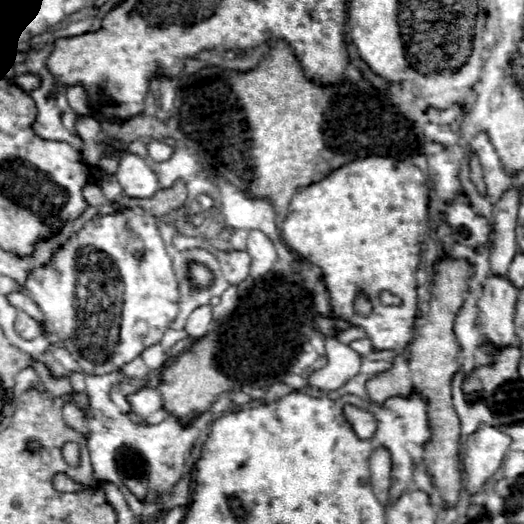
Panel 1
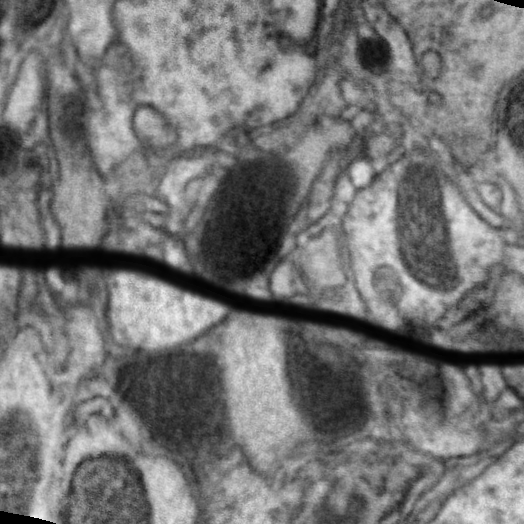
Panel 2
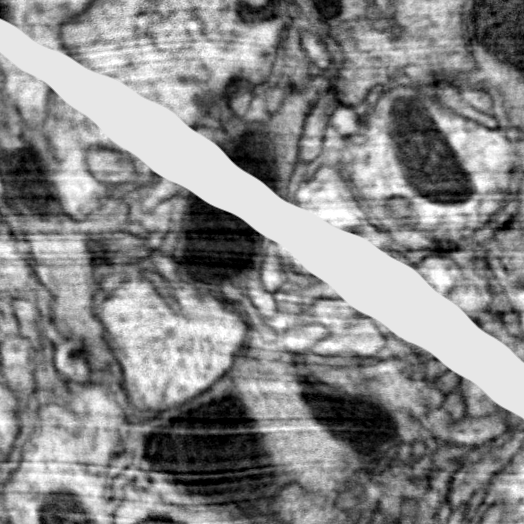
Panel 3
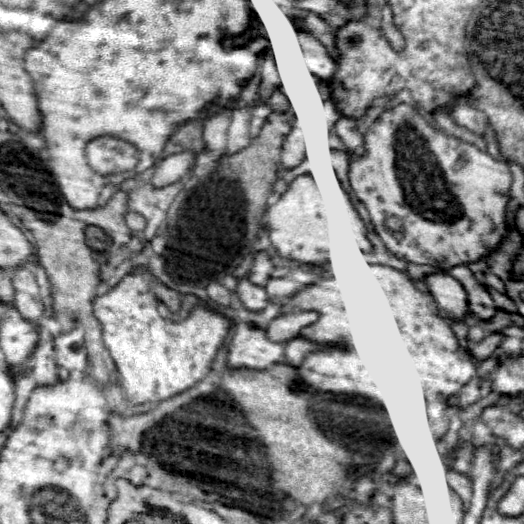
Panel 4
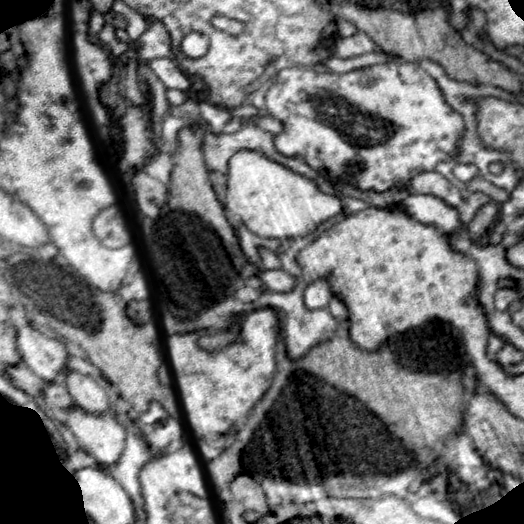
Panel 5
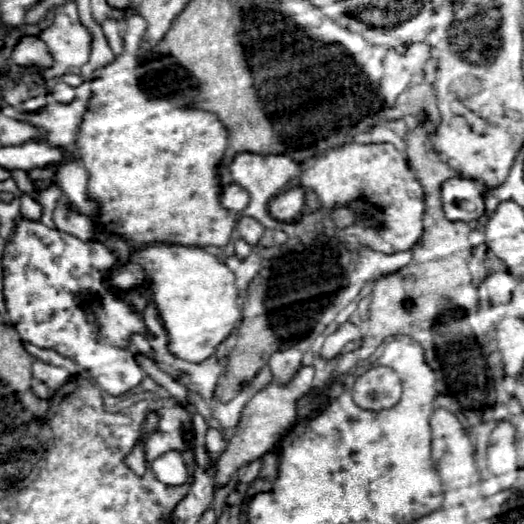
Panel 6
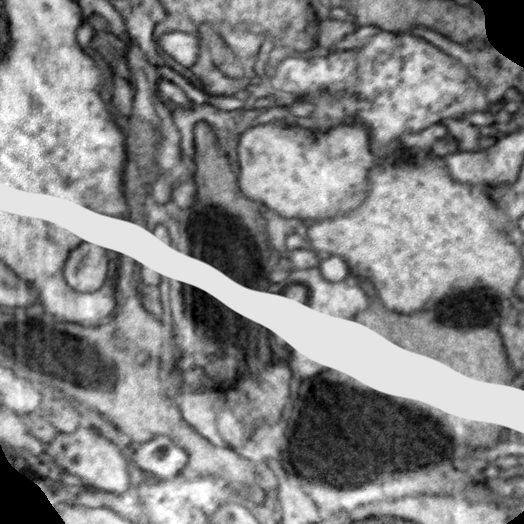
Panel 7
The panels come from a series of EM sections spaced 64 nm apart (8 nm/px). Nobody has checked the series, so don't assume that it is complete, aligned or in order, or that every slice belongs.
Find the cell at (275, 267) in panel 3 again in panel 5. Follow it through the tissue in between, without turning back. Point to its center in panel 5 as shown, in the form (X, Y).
(271, 260)

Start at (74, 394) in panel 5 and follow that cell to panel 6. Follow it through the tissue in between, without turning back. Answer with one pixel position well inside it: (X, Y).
(499, 284)

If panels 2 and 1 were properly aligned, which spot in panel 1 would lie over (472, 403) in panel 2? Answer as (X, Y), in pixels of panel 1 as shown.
(69, 84)

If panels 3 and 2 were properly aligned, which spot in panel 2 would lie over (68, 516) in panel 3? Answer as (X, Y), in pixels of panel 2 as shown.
(20, 436)

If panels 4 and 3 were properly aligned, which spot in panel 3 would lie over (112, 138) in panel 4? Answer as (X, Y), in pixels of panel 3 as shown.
(116, 152)

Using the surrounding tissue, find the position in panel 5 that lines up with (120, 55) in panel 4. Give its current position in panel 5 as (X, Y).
(67, 136)

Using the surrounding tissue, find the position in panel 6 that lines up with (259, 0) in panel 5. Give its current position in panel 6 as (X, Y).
(93, 468)

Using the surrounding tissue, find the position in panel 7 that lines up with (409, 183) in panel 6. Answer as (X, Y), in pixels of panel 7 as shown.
(211, 430)

